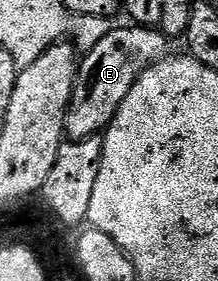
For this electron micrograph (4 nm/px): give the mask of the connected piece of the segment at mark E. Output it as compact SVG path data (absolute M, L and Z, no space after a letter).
M126 25L98 36L77 67L75 88L69 101L63 130L68 140L88 139L106 131L129 89L153 63L168 58L169 40L157 29Z

